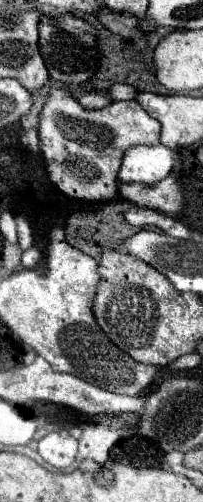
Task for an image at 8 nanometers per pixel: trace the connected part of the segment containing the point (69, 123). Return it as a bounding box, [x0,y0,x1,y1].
[38,91,160,201]

